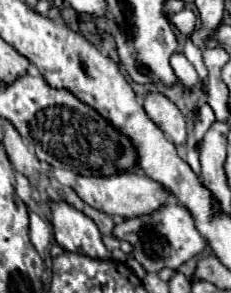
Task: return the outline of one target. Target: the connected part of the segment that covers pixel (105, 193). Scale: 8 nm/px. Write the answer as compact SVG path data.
M119 172L115 176L77 176L73 190L95 210L121 218L151 214L169 198L169 192L161 184L147 180L147 176L139 172Z

